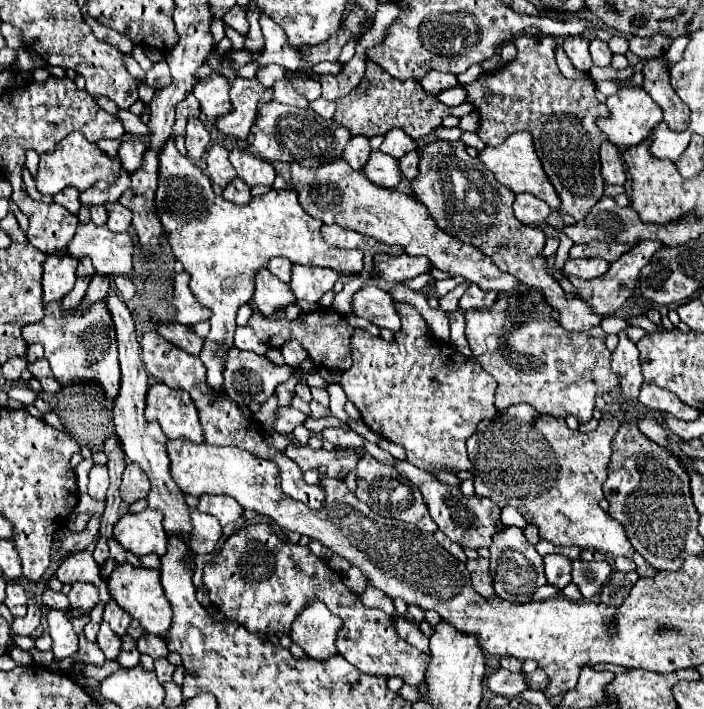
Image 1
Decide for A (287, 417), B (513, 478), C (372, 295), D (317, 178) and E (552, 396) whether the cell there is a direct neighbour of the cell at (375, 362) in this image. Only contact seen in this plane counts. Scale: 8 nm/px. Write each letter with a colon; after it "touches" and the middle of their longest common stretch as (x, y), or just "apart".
A: apart
B: touches (473, 434)
C: touches (399, 318)
D: apart
E: touches (494, 380)

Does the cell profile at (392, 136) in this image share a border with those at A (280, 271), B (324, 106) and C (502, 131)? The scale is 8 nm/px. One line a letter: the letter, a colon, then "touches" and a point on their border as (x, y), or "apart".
A: apart
B: apart
C: apart

